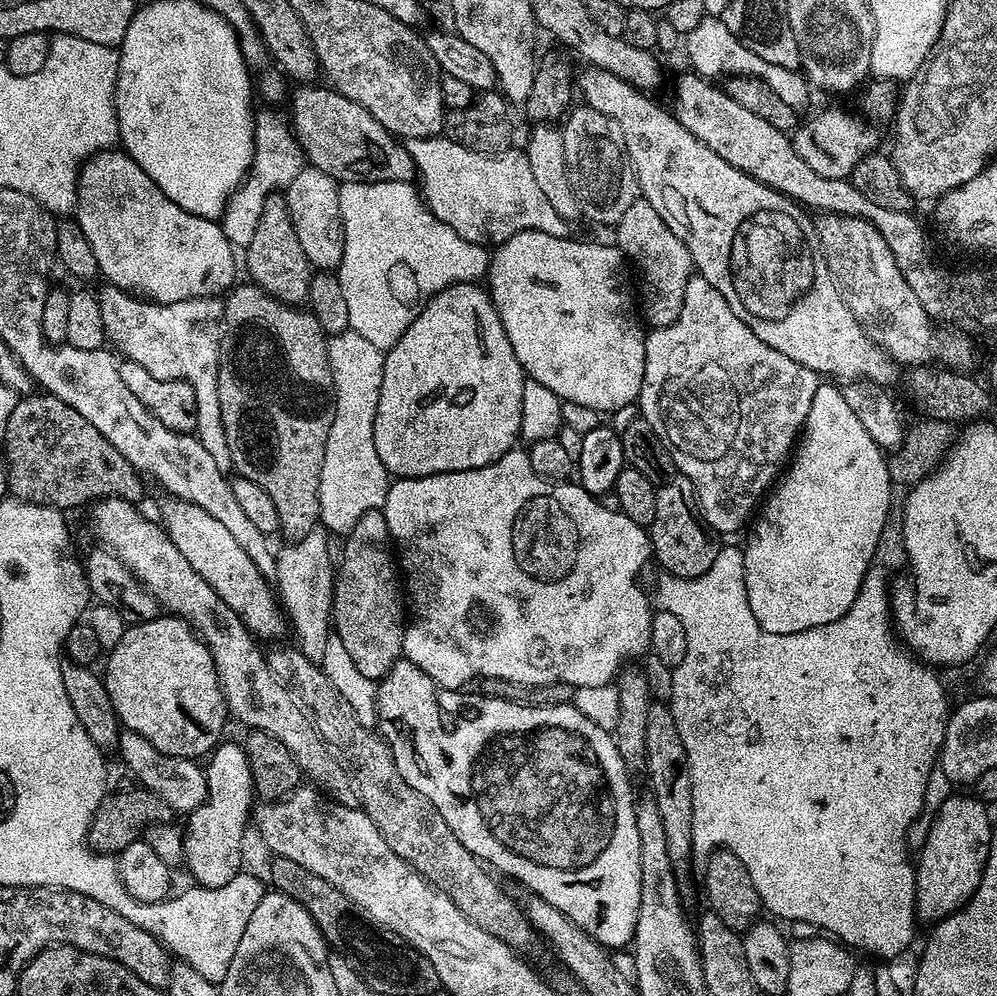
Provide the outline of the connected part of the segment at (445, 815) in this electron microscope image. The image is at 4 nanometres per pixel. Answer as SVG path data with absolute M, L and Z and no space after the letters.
M407 658L397 660L395 666L384 675L376 690L376 718L379 735L388 743L388 749L391 750L394 762L398 766L398 774L402 774L402 778L410 787L418 790L418 794L425 796L436 807L446 826L454 830L454 838L458 838L458 842L462 842L462 846L466 846L466 850L470 850L470 854L477 860L495 870L501 877L509 876L510 879L525 884L531 895L540 896L546 902L550 902L550 906L562 910L562 914L569 916L586 935L593 936L605 949L627 949L632 943L638 918L640 843L636 825L636 800L634 795L632 796L632 784L628 781L630 773L618 754L613 733L590 722L590 718L586 718L571 704L516 704L512 700L499 700L493 696L468 691L472 690L444 688L436 684L434 678L418 670L418 666L411 664Z

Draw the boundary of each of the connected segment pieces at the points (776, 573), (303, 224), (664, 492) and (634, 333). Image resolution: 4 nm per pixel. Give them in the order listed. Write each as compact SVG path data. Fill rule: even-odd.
M820 383L818 390L814 390L814 402L810 402L810 414L798 437L794 455L791 457L782 479L771 489L770 495L763 501L758 512L760 521L756 525L754 525L755 523L751 525L751 528L753 527L752 537L749 538L748 545L743 545L742 548L746 598L754 618L758 622L758 626L762 626L762 630L766 630L770 634L798 634L802 630L810 630L814 626L826 626L830 622L842 618L842 614L846 614L846 610L850 610L850 606L854 606L854 598L858 598L858 590L862 586L869 568L873 567L875 560L872 559L876 556L876 547L879 546L880 539L884 536L884 527L888 524L888 511L892 508L892 491L894 491L894 485L888 473L888 461L885 453L876 445L874 438L870 438L870 434L866 434L862 422L858 422L854 410L850 410L850 406L846 403L843 391L835 383Z
M306 166L286 189L290 218L294 222L294 234L306 250L306 258L313 269L339 269L344 253L344 227L340 213L340 184L330 174Z
M673 474L657 487L650 539L655 563L660 563L667 575L694 578L706 574L706 570L714 566L714 558L721 545L716 544L717 533L709 528L700 512L700 503L690 478Z
M534 230L514 234L514 238L491 253L486 288L498 310L498 318L502 318L506 338L514 346L514 358L518 358L527 379L542 382L561 401L588 406L599 414L611 414L640 399L646 332L640 329L642 320L637 309L636 312L632 309L629 265L624 253L611 243L587 244L572 239Z

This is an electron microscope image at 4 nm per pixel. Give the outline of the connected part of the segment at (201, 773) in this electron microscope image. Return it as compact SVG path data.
M127 730L121 731L118 736L118 749L120 748L120 760L128 767L130 775L136 779L135 783L149 792L158 794L162 802L173 813L187 814L198 806L204 804L208 796L208 778L203 767L200 768L195 759L187 756L171 756L146 742L142 734L134 734Z

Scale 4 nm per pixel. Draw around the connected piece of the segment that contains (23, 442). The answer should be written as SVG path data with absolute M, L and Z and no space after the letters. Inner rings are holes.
M28 394L17 399L14 414L10 414L10 422L6 426L6 438L2 442L2 464L8 469L9 493L26 504L41 504L61 510L76 508L79 504L88 506L105 496L135 501L140 492L141 477L132 463L122 458L122 454L118 454L111 442L102 438L102 434L98 434L98 430L94 430L94 426L90 426L90 422L86 422L86 418L78 414L78 410L56 396L36 395Z

